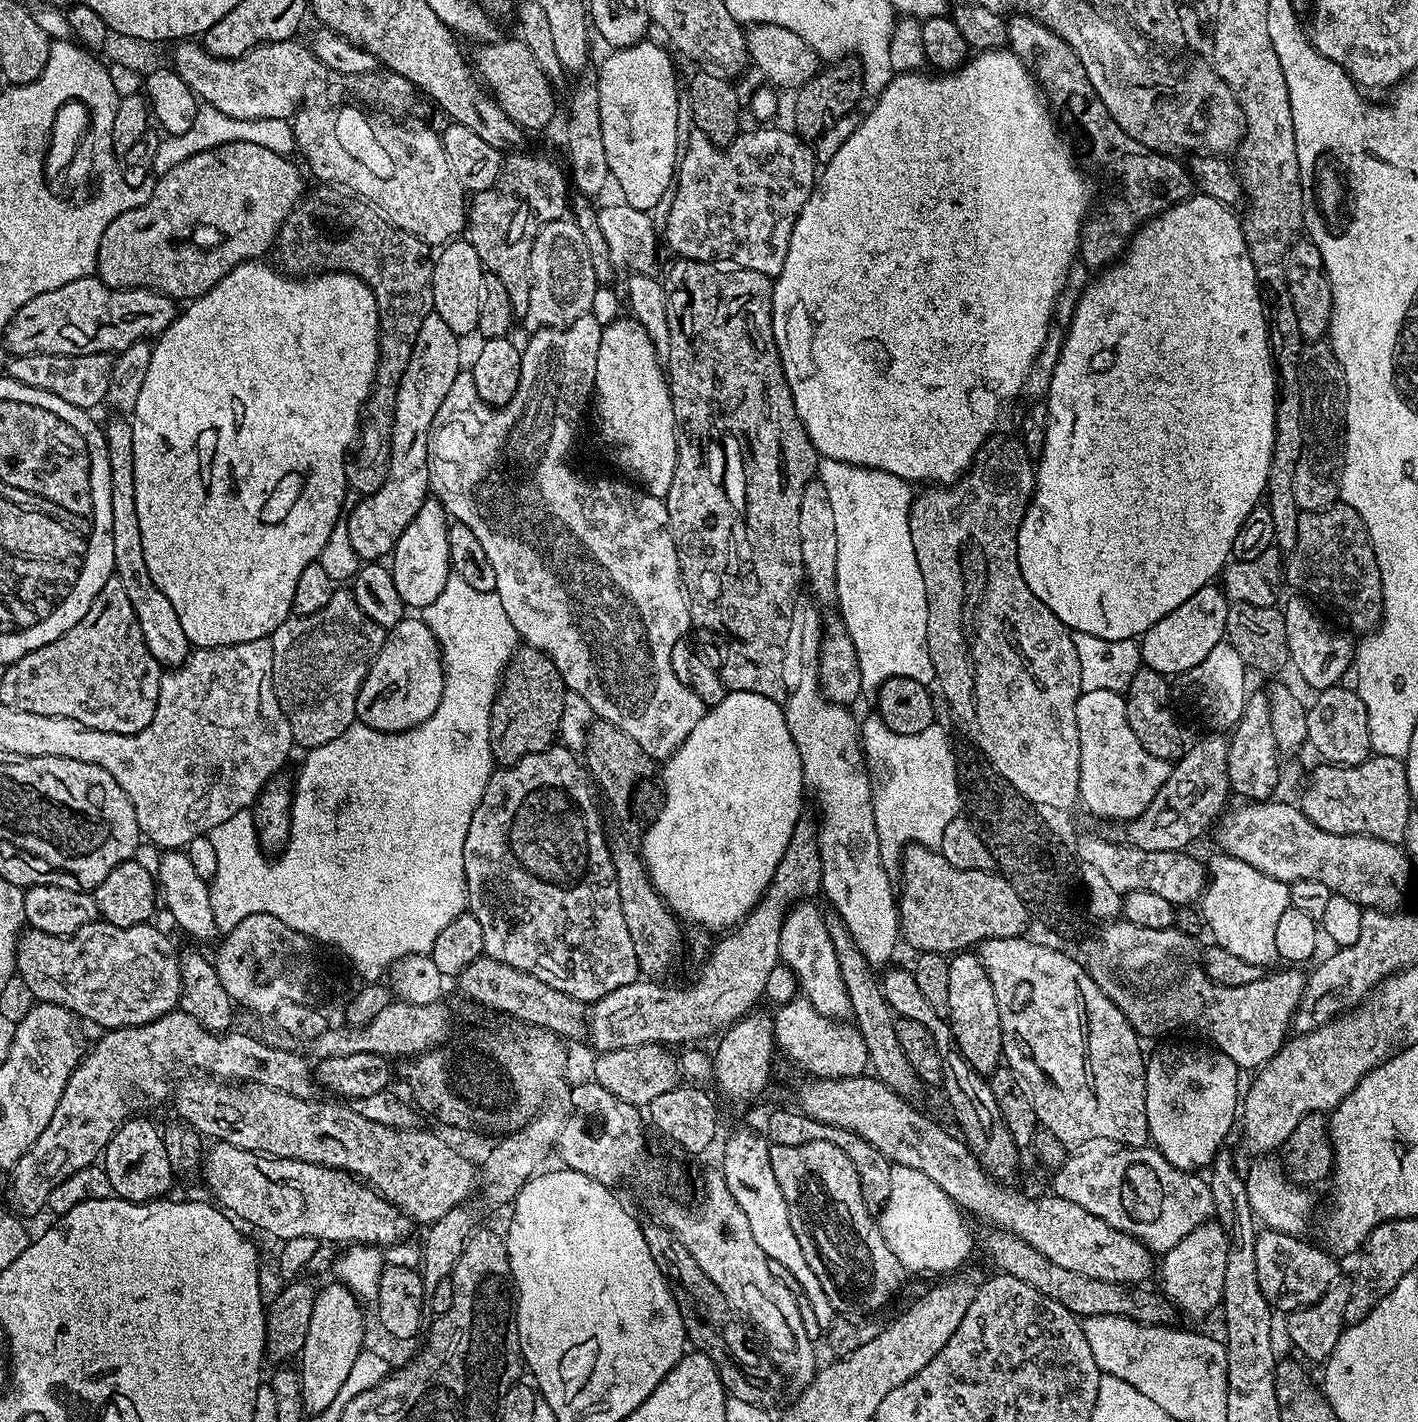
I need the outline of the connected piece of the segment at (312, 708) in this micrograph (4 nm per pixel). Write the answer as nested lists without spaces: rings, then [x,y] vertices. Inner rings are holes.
[[[333,591],[330,602],[314,614],[305,616],[291,615],[271,634],[274,650],[274,670],[272,671],[273,689],[290,722],[293,741],[307,750],[321,741],[331,742],[336,733],[346,730],[357,723],[356,703],[362,682],[368,673],[372,660],[382,650],[386,630],[362,612],[362,606],[353,598],[351,591]]]

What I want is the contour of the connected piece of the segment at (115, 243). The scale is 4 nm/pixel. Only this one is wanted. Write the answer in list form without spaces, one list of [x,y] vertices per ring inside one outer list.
[[[251,138],[232,140],[229,144],[219,144],[217,148],[202,150],[198,154],[186,158],[186,162],[174,166],[174,170],[170,170],[165,176],[159,177],[150,198],[145,204],[134,210],[126,210],[122,214],[118,214],[118,218],[114,218],[114,222],[110,222],[110,226],[102,229],[95,241],[98,246],[96,274],[104,284],[110,285],[111,288],[148,288],[175,300],[182,300],[182,298],[186,298],[185,300],[196,299],[209,292],[230,270],[237,268],[240,264],[259,261],[263,257],[260,255],[271,244],[273,247],[277,243],[282,222],[288,217],[293,206],[299,202],[300,197],[305,195],[305,192],[304,180],[300,177],[295,162],[287,160],[282,153],[275,152],[274,149],[267,148],[264,144],[255,144]]]

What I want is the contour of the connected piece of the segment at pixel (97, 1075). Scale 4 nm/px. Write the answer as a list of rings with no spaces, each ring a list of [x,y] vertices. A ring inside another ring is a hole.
[[[179,1010],[168,1012],[154,1022],[105,1031],[101,1035],[104,1037],[89,1052],[87,1049],[80,1065],[70,1074],[66,1090],[62,1090],[58,1110],[54,1110],[54,1118],[50,1118],[50,1126],[46,1126],[46,1130],[38,1134],[38,1142],[34,1142],[34,1146],[30,1146],[30,1150],[26,1150],[26,1154],[22,1154],[22,1158],[18,1158],[18,1162],[11,1168],[12,1185],[8,1188],[7,1207],[21,1218],[36,1216],[40,1211],[43,1213],[48,1207],[48,1199],[54,1186],[66,1182],[66,1178],[70,1178],[70,1174],[78,1174],[78,1170],[93,1167],[103,1157],[104,1148],[112,1135],[129,1119],[128,1103],[135,1096],[149,1096],[152,1100],[164,1100],[168,1096],[169,1099],[173,1095],[174,1085],[187,1073],[184,1072],[187,1068],[197,1068],[200,1071],[197,1073],[207,1074],[224,1082],[257,1084],[282,1090],[303,1100],[314,1096],[315,1077],[312,1075],[311,1065],[308,1066],[298,1054],[299,1051],[276,1049],[263,1039],[255,1040],[244,1032],[236,1031],[229,1030],[223,1034],[211,1032],[197,1020],[190,1018],[190,1014]]]

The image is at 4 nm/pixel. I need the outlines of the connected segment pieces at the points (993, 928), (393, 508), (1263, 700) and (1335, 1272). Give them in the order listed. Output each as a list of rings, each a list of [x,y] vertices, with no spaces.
[[[909,844],[898,877],[900,935],[917,953],[955,954],[994,938],[1023,937],[1030,913],[1005,876],[982,870],[958,870],[940,851]]]
[[[434,314],[428,316],[426,322],[422,322],[422,330],[418,330],[414,354],[410,354],[406,374],[402,374],[402,382],[398,386],[388,477],[374,494],[357,499],[352,513],[350,508],[346,516],[350,544],[361,561],[383,561],[402,537],[406,526],[422,509],[424,500],[430,496],[426,442],[434,414],[438,414],[438,406],[442,406],[450,385],[462,371],[460,344],[454,330]]]
[[[1253,691],[1242,710],[1242,718],[1231,729],[1228,740],[1228,787],[1248,802],[1268,802],[1280,784],[1281,757],[1276,751],[1274,729],[1270,726],[1270,702],[1267,691]]]
[[[1257,1231],[1254,1262],[1258,1269],[1258,1286],[1268,1305],[1277,1313],[1297,1312],[1300,1308],[1318,1302],[1330,1290],[1330,1286],[1341,1279],[1340,1264],[1336,1261],[1339,1259],[1323,1247],[1315,1248],[1306,1241],[1307,1239],[1285,1232]]]

